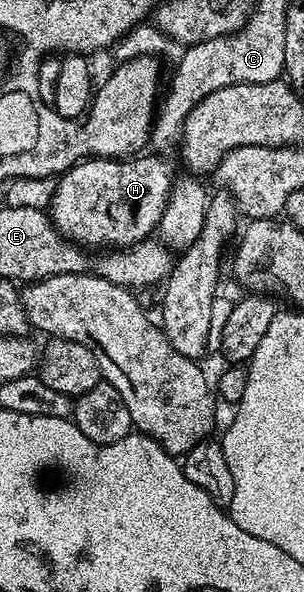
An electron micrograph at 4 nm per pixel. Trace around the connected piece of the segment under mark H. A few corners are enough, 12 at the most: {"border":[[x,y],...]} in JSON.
{"border":[[158,157],[82,159],[48,216],[76,245],[157,230],[176,174]]}

